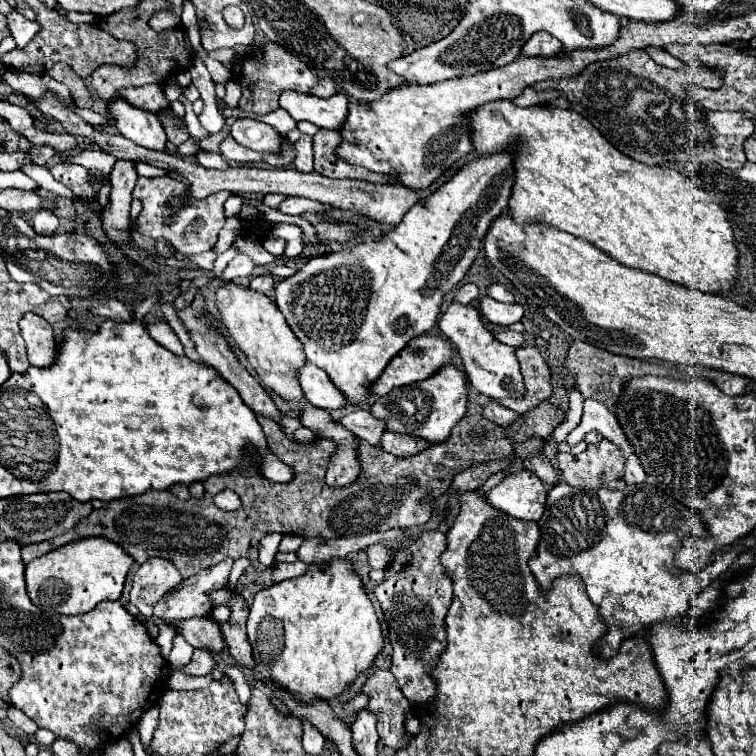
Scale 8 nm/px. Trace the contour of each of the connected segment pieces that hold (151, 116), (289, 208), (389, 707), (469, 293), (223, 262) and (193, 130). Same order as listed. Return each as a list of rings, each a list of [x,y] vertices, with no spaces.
[[[112,97],[108,101],[108,113],[112,115],[114,125],[126,139],[148,149],[164,151],[166,133],[156,113],[138,109],[122,97]]]
[[[288,197],[286,201],[278,205],[278,211],[288,213],[288,215],[300,215],[306,211],[328,211],[328,209],[334,209],[334,207],[324,205],[320,201],[312,201],[312,199],[300,199],[300,197]]]
[[[376,671],[364,685],[364,693],[370,697],[366,709],[378,715],[378,735],[386,747],[404,749],[412,737],[404,733],[402,719],[410,709],[396,677],[390,671]]]
[[[464,283],[464,285],[462,285],[462,289],[458,289],[458,291],[456,291],[454,301],[472,303],[472,301],[476,301],[478,297],[480,297],[480,289],[478,289],[478,285],[474,285],[474,283]]]
[[[230,247],[226,253],[218,255],[218,259],[214,261],[214,275],[218,277],[218,275],[222,273],[222,269],[224,269],[224,267],[226,267],[226,265],[228,265],[228,263],[230,263],[230,261],[236,257],[236,255],[238,255],[238,251],[236,251],[234,247]]]
[[[183,94],[180,96],[180,101],[185,105],[184,120],[187,124],[187,129],[190,135],[198,138],[198,140],[208,137],[210,134],[201,126],[197,115],[192,109],[192,103],[187,100]]]

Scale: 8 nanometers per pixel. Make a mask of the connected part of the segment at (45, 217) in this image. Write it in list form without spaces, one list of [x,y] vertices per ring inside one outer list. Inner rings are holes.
[[[38,211],[32,219],[32,227],[40,235],[52,235],[58,229],[58,217],[52,211]]]

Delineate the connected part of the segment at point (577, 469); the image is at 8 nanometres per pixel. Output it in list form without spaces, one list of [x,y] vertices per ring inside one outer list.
[[[602,439],[600,443],[588,445],[590,455],[586,451],[580,455],[572,453],[558,453],[556,459],[560,463],[562,479],[576,489],[622,489],[624,483],[624,463],[626,457],[622,449],[608,441]]]

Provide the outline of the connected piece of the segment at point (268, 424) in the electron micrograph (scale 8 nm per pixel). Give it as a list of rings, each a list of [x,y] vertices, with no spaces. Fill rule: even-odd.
[[[544,401],[538,409],[520,415],[516,423],[510,427],[494,425],[490,419],[482,415],[466,415],[452,429],[450,437],[442,441],[442,445],[432,445],[430,449],[414,455],[414,457],[396,457],[386,453],[382,447],[366,445],[360,439],[360,457],[366,465],[366,473],[362,473],[362,481],[342,489],[330,489],[324,481],[324,473],[330,457],[334,455],[334,443],[324,439],[314,439],[310,443],[298,443],[284,435],[278,423],[258,417],[258,423],[264,429],[268,447],[282,459],[286,465],[296,469],[296,479],[290,485],[274,485],[262,479],[256,463],[246,463],[242,473],[210,477],[204,487],[206,495],[202,501],[188,499],[180,501],[170,491],[162,493],[144,493],[138,497],[124,497],[118,501],[106,503],[102,509],[94,509],[86,519],[82,519],[70,533],[54,537],[50,541],[24,545],[22,559],[24,563],[46,555],[48,551],[62,547],[66,543],[78,541],[82,537],[104,537],[120,545],[136,563],[148,561],[152,557],[162,557],[172,561],[180,575],[186,579],[196,575],[198,571],[212,567],[224,557],[240,559],[248,557],[250,563],[258,559],[258,543],[268,533],[280,535],[300,535],[306,539],[320,539],[326,543],[328,539],[348,537],[370,531],[388,531],[396,527],[416,527],[424,525],[432,509],[422,503],[424,497],[440,497],[450,485],[452,477],[460,471],[468,469],[474,463],[502,459],[514,455],[512,439],[526,441],[532,435],[548,437],[560,423],[564,415],[556,409],[554,403]],[[224,489],[232,489],[242,499],[242,509],[228,513],[214,505],[212,497]]]

